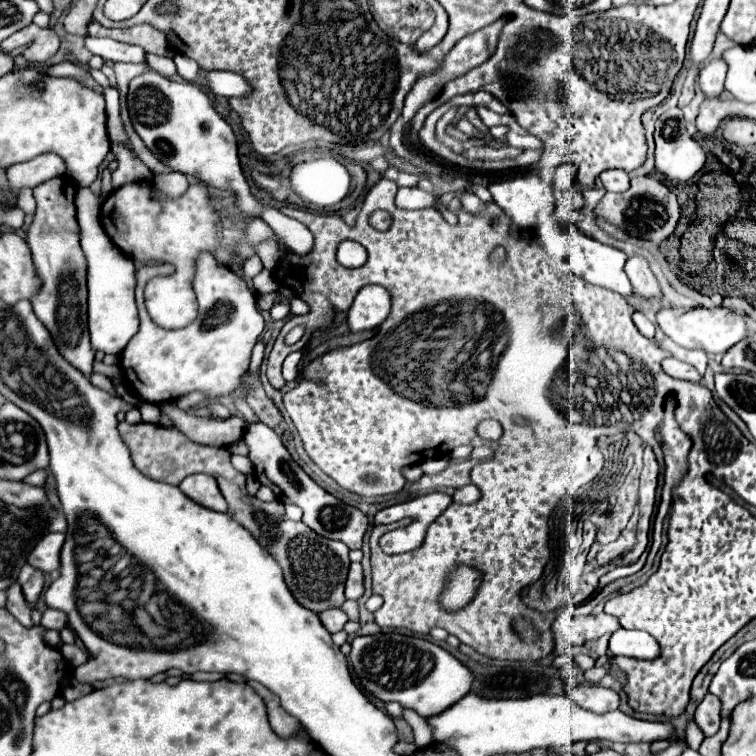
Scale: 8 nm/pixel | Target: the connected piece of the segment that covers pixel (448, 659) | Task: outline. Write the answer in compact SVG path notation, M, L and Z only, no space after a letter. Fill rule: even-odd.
M396 632L374 634L374 636L356 636L352 640L352 652L350 652L348 660L352 664L352 670L358 678L358 682L362 684L362 688L368 694L372 694L374 698L378 698L382 702L396 700L404 708L416 710L420 716L432 716L434 712L444 712L444 708L448 708L448 704L456 704L456 700L460 700L460 696L466 696L470 692L472 680L474 680L474 674L470 672L470 668L466 668L448 650L436 646L430 640L404 636L404 634L396 634Z

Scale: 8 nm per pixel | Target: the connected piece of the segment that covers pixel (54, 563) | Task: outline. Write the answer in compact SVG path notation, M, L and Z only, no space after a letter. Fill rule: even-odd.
M48 534L44 536L44 540L40 540L40 544L36 544L36 548L32 550L32 556L28 556L28 562L32 566L36 566L42 572L52 572L60 568L60 550L64 544L64 534Z

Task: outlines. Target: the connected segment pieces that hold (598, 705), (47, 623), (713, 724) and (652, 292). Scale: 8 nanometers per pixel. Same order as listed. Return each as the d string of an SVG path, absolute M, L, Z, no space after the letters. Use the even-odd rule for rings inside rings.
M566 678L566 692L580 708L596 714L604 714L620 706L620 694L600 684L580 684L574 678Z
M46 610L42 614L42 622L40 622L44 628L52 628L52 630L62 630L66 626L66 614L60 612L60 610Z
M708 694L694 712L694 722L702 730L704 736L714 736L720 728L720 700Z
M634 254L628 258L628 276L632 282L632 298L648 302L648 300L656 300L662 296L660 282L650 270L650 264L644 256Z

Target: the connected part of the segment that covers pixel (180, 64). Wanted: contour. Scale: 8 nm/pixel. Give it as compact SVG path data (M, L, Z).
M176 54L174 62L176 62L176 68L178 68L178 72L180 72L180 76L184 80L188 80L188 82L196 80L200 68L198 68L198 64L194 60L188 60L188 56L184 56L184 54Z

